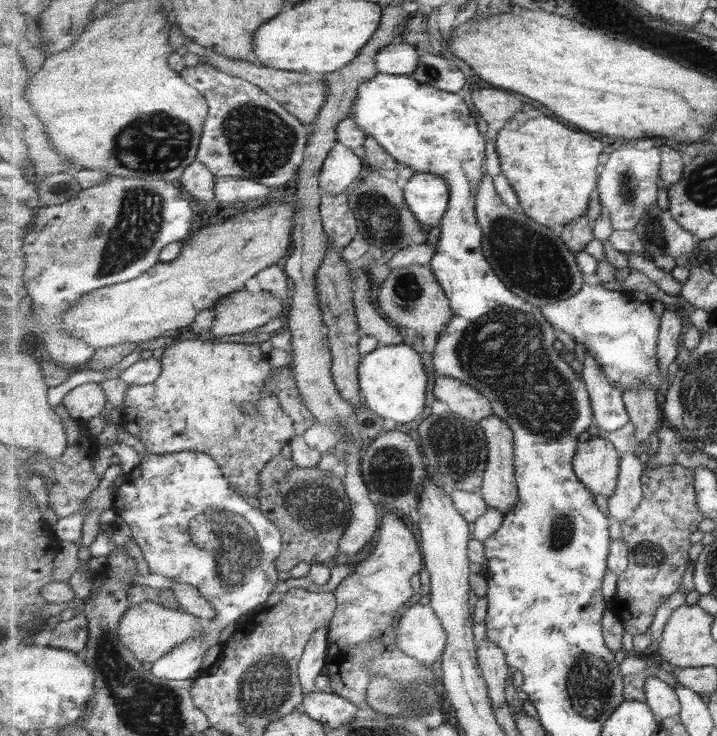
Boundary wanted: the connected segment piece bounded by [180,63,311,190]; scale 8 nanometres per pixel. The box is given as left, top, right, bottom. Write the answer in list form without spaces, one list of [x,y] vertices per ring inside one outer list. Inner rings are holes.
[[[199,63],[197,66],[188,66],[180,72],[181,77],[189,84],[197,87],[207,98],[209,104],[208,120],[204,124],[204,132],[200,140],[200,149],[196,160],[203,162],[209,170],[219,176],[237,176],[247,178],[270,186],[274,190],[282,188],[287,182],[295,180],[306,159],[306,148],[309,144],[311,130],[304,125],[297,116],[293,116],[281,102],[273,98],[268,91],[263,90],[256,83],[236,75],[226,74],[211,64]]]

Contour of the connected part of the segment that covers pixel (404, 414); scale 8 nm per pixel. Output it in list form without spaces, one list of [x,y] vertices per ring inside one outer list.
[[[408,344],[381,345],[375,353],[365,355],[359,364],[359,380],[364,403],[381,419],[407,424],[417,420],[427,408],[429,376],[421,362],[421,354],[415,349]]]

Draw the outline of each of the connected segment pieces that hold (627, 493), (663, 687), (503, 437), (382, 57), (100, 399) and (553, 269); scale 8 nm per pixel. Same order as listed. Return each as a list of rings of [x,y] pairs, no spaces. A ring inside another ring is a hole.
[[[627,451],[621,455],[617,490],[607,500],[611,520],[622,523],[635,513],[644,497],[642,476],[646,469],[637,454]]]
[[[651,676],[645,684],[647,703],[652,707],[659,720],[677,716],[681,712],[681,701],[677,696],[675,686],[669,686],[667,682]]]
[[[493,414],[490,418],[485,418],[480,425],[485,430],[488,440],[488,468],[485,470],[484,482],[480,493],[487,504],[493,508],[509,514],[515,504],[519,502],[520,494],[516,478],[516,462],[515,462],[515,438],[513,428],[509,426],[509,422],[501,419]]]
[[[391,43],[375,55],[379,73],[412,77],[423,52],[413,44]]]
[[[85,383],[71,390],[63,405],[73,419],[86,423],[91,418],[99,417],[109,405],[109,400],[104,387],[99,383]]]
[[[485,173],[481,179],[476,194],[476,215],[484,230],[482,248],[485,257],[496,274],[510,290],[537,308],[576,296],[588,281],[578,266],[576,254],[551,227],[537,222],[525,212],[513,210],[497,193],[493,178]]]

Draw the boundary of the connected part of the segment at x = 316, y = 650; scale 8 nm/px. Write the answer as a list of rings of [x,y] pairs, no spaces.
[[[329,625],[317,629],[308,642],[300,662],[300,681],[306,695],[317,691],[317,677],[323,675],[329,650]]]

